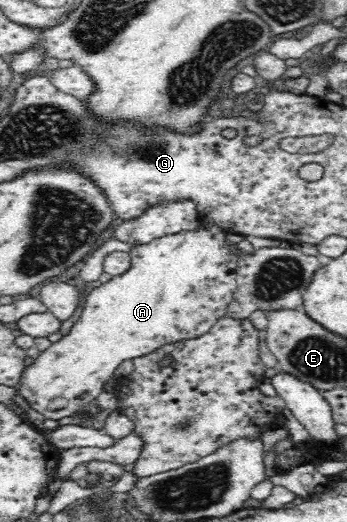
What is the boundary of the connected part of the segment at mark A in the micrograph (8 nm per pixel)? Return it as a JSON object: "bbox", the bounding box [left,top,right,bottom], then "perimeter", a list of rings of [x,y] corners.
{"bbox":[18,225,238,420],"perimeter":[[[200,225],[194,231],[183,231],[177,234],[161,236],[161,238],[154,238],[147,244],[140,244],[132,247],[130,250],[131,264],[127,272],[114,276],[108,282],[102,283],[99,287],[95,287],[88,293],[83,304],[78,320],[71,326],[70,331],[61,337],[59,342],[55,342],[49,350],[41,351],[40,355],[35,360],[26,366],[23,372],[23,379],[18,384],[18,394],[38,413],[41,413],[44,418],[52,418],[53,420],[60,420],[66,416],[72,416],[78,409],[89,404],[103,392],[103,386],[112,378],[115,368],[123,362],[123,360],[132,360],[134,358],[145,356],[150,352],[158,350],[165,344],[172,344],[182,340],[189,340],[203,336],[214,327],[214,324],[222,317],[227,315],[227,307],[233,300],[233,295],[238,292],[238,284],[236,283],[236,270],[238,267],[238,256],[233,255],[227,249],[227,241],[232,242],[225,231],[213,225]]]}

